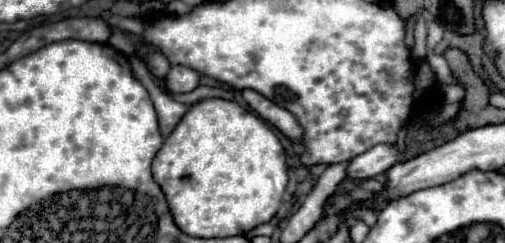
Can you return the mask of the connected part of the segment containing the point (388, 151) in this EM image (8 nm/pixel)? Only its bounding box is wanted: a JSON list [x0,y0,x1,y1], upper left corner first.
[346,145,400,179]

